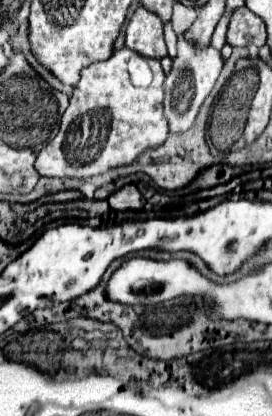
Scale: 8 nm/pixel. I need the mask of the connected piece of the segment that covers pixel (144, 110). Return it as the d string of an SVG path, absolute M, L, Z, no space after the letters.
M129 48L115 50L109 60L91 64L81 72L81 80L73 90L69 108L61 118L59 134L37 154L35 170L41 176L95 176L109 168L133 162L143 150L155 148L167 138L169 128L163 116L165 72L161 68L161 62L147 58L153 70L153 82L147 88L137 88L133 86L127 70L127 62L133 54L135 52Z

